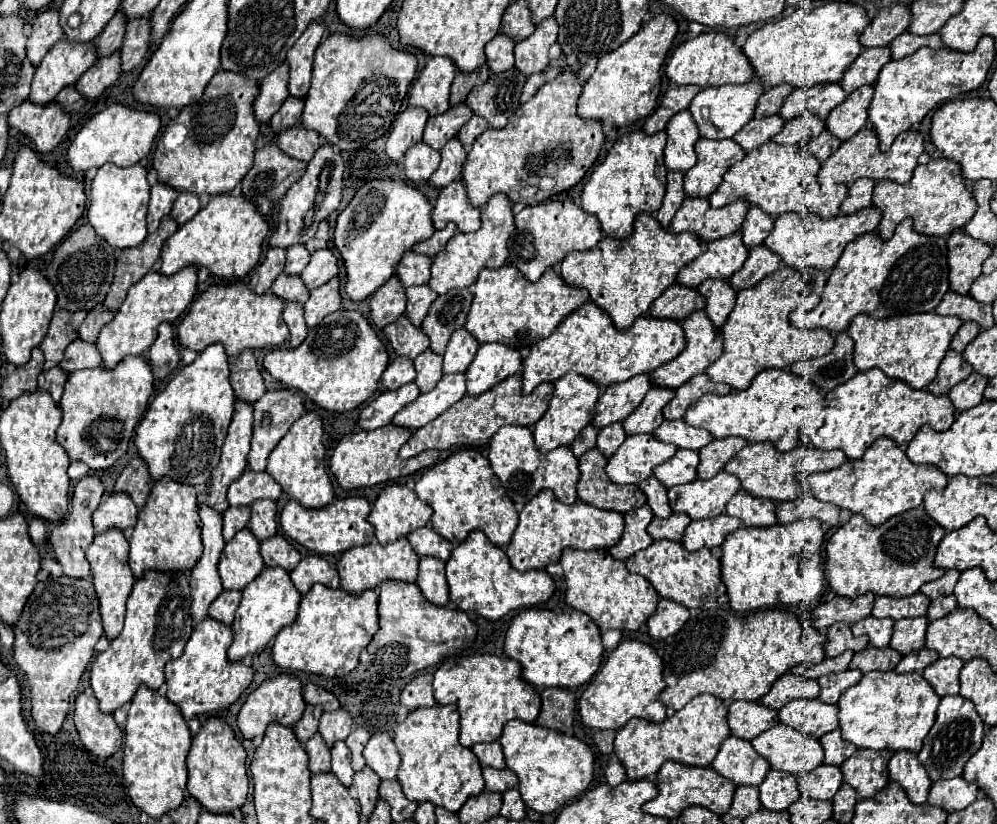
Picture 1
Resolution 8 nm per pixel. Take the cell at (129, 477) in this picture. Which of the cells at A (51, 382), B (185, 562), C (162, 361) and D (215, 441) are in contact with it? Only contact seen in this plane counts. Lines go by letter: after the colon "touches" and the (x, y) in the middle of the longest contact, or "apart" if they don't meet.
A: apart
B: touches (147, 497)
C: apart
D: touches (147, 467)

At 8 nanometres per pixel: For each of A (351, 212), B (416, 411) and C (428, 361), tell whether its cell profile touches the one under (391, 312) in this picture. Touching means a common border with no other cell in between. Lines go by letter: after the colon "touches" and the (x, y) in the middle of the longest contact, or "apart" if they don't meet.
A: touches (381, 285)
B: apart
C: apart

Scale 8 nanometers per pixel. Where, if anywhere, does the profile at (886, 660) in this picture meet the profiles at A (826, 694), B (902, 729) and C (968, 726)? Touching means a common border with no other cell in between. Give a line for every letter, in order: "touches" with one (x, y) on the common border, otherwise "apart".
A: touches (856, 669)
B: touches (878, 670)
C: apart

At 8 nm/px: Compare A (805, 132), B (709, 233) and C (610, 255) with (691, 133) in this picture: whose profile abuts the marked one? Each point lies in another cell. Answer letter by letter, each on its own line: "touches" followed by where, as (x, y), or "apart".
A: apart
B: apart
C: apart

